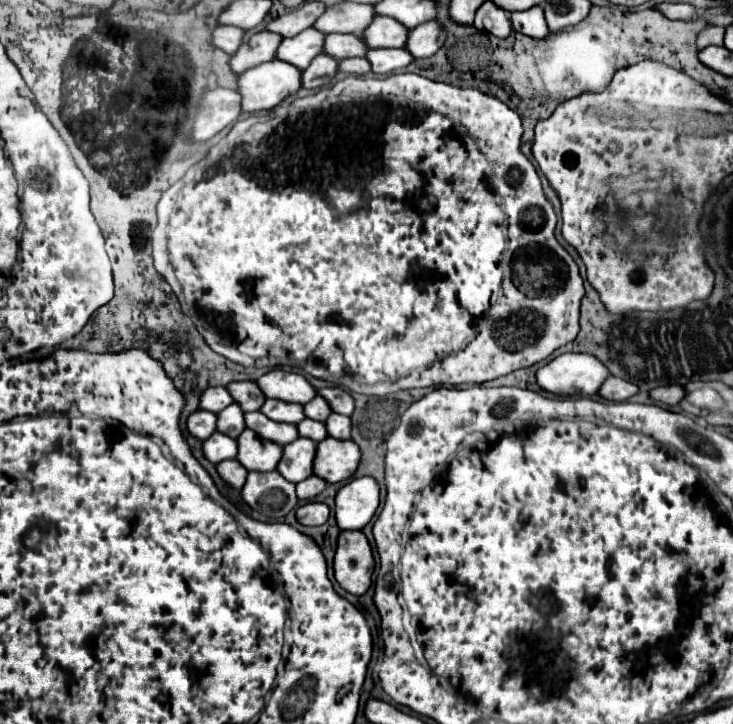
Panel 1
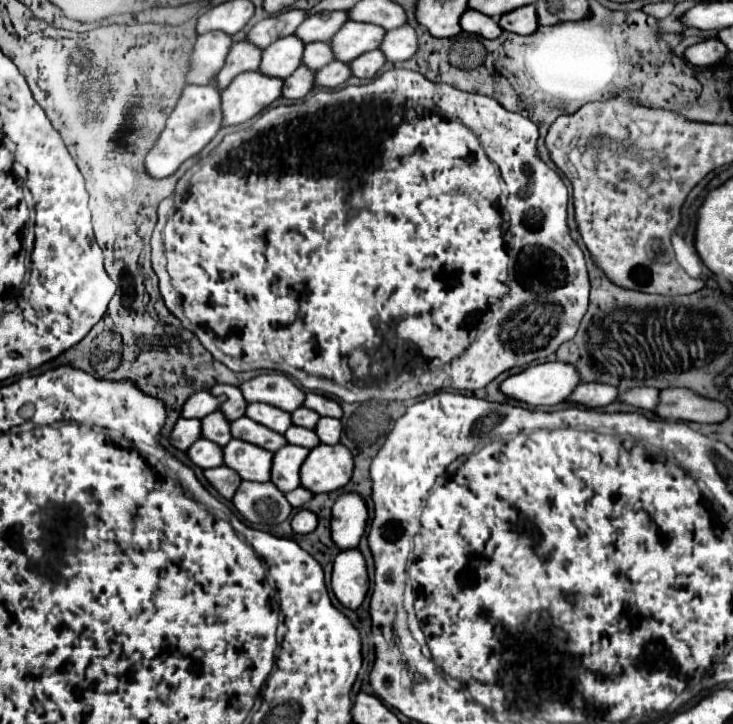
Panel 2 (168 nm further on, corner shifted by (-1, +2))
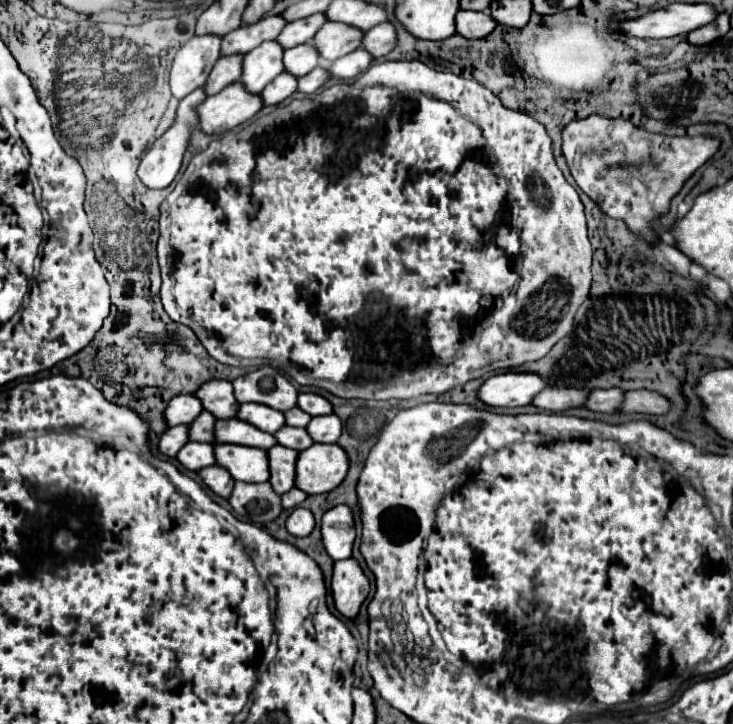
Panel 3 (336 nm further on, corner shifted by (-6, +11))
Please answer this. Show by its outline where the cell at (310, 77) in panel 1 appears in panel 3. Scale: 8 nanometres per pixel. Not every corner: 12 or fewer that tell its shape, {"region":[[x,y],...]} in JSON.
{"region":[[284,70],[262,90],[264,106],[298,92],[298,76]]}

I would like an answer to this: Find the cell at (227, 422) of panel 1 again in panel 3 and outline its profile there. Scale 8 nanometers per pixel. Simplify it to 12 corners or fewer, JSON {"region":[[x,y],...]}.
{"region":[[204,412],[190,424],[190,440],[216,442],[214,414]]}

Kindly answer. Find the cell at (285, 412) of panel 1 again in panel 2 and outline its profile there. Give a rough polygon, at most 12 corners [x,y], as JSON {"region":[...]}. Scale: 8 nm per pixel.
{"region":[[251,403],[245,415],[285,433],[291,415],[267,403]]}

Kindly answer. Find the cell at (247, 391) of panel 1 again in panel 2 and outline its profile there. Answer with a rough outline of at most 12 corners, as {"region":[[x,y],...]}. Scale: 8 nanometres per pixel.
{"region":[[215,385],[215,397],[227,397],[221,405],[225,419],[245,415],[247,401],[233,385]]}

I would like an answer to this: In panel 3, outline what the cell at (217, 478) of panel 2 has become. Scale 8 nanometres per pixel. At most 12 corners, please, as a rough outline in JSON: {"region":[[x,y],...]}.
{"region":[[218,464],[200,470],[206,486],[230,498],[230,472]]}

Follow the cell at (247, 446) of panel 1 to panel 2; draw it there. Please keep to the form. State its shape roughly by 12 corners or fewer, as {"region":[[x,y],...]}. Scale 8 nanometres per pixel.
{"region":[[231,439],[223,465],[245,481],[269,481],[271,451]]}

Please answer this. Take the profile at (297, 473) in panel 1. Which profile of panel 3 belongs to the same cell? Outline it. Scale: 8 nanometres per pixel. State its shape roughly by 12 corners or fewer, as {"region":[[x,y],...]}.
{"region":[[268,450],[270,484],[278,494],[294,488],[298,450]]}

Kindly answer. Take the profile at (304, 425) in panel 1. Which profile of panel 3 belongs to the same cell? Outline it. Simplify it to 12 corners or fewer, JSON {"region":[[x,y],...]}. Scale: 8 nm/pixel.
{"region":[[294,426],[280,428],[278,444],[298,448],[310,448],[314,440],[306,428]]}

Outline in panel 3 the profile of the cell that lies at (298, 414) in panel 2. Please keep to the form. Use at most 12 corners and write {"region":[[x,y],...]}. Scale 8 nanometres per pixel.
{"region":[[298,406],[290,408],[286,416],[288,426],[306,428],[312,420],[308,412]]}

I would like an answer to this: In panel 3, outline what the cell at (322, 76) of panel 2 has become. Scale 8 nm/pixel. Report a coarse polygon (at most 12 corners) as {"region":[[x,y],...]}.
{"region":[[326,68],[298,78],[298,92],[312,94],[332,80]]}

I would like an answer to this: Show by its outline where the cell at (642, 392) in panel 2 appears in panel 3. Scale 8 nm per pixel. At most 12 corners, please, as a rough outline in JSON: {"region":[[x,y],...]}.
{"region":[[594,390],[586,406],[614,412],[624,402],[624,390]]}

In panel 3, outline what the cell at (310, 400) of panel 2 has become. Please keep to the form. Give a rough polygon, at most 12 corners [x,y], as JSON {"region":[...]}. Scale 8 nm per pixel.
{"region":[[302,392],[298,406],[310,416],[332,414],[332,404],[314,392]]}

